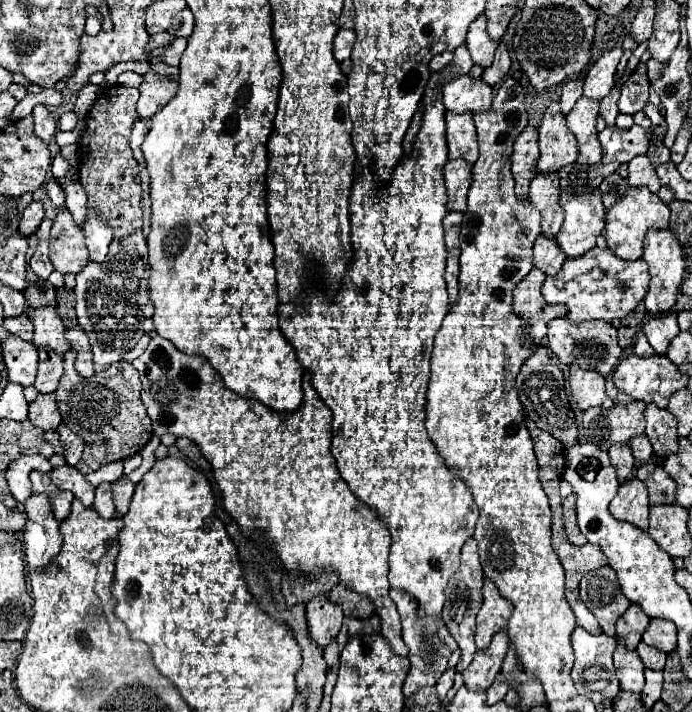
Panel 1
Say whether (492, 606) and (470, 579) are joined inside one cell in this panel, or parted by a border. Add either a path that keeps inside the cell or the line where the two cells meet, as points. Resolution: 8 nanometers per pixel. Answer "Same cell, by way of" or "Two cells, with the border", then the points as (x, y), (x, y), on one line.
Two cells, with the border (478, 650), (474, 640), (474, 634), (476, 629), (476, 616), (479, 612), (479, 609), (482, 607), (484, 601), (482, 594), (484, 578)

